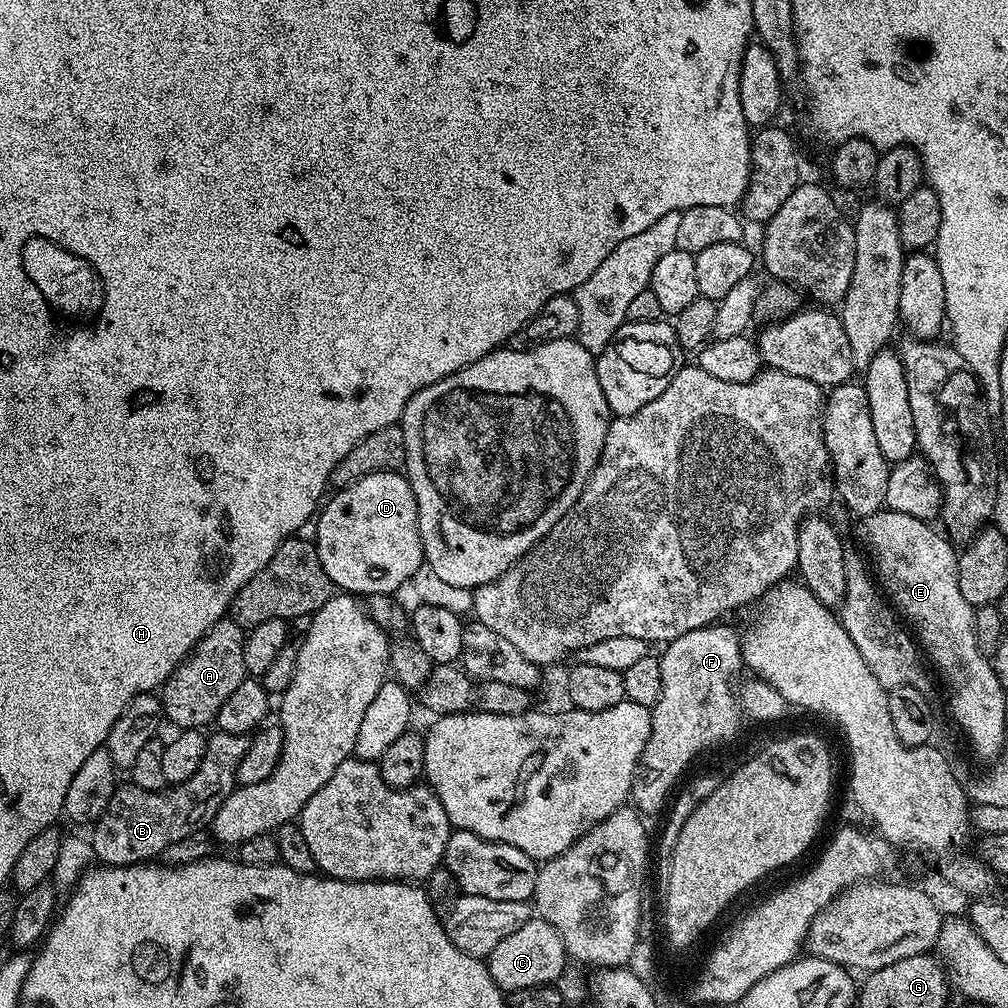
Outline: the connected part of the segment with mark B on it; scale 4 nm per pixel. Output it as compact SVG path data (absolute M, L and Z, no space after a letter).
M213 731L213 736L207 737L208 745L206 754L202 758L202 766L194 770L186 782L165 786L159 792L142 790L137 784L131 782L121 783L114 790L110 802L103 812L96 817L90 843L92 855L101 865L113 868L124 868L127 864L143 864L155 861L163 857L166 846L174 846L174 842L182 842L182 838L192 836L201 831L218 814L222 802L231 794L233 788L237 787L236 775L238 774L238 762L242 762L242 754L248 749L248 736L235 736L225 732Z

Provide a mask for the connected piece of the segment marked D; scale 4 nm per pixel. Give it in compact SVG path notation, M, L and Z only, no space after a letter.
M400 472L370 474L332 495L327 497L317 515L318 532L315 546L318 558L322 558L322 570L326 570L337 589L360 598L383 592L399 593L402 585L425 563L424 547L420 541L416 495L408 484L407 475Z

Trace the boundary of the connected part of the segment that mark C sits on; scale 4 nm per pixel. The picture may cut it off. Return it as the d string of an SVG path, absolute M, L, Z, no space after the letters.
M533 918L526 922L526 926L518 926L514 934L502 938L502 942L498 942L494 950L490 950L486 963L490 970L490 978L494 978L497 989L507 994L527 988L555 985L556 979L564 972L564 960L568 959L568 952L564 949L558 930L550 926L550 922Z

